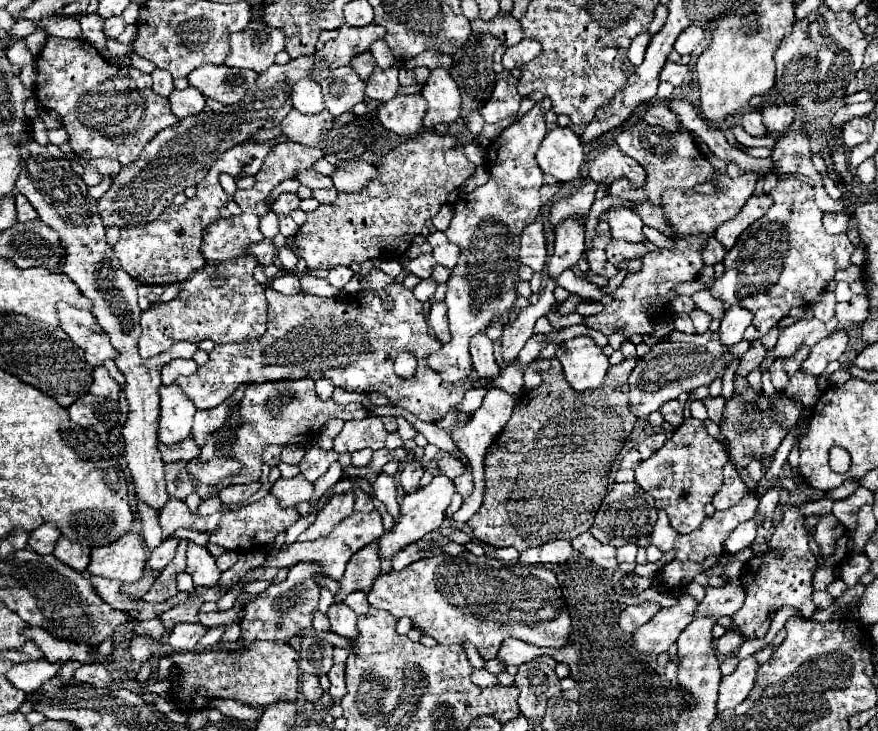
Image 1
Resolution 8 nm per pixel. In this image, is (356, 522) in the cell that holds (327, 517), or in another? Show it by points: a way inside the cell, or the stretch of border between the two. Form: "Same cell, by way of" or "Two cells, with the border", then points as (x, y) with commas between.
Two cells, with the border (297, 541), (307, 542), (328, 536), (344, 518), (350, 516), (355, 510)

